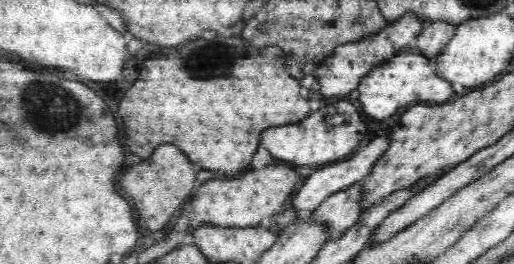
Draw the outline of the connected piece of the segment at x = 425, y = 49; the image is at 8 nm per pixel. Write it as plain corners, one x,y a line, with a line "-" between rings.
433,21
424,24
417,37
417,50
431,61
440,55
442,48
455,34
456,26
447,21

